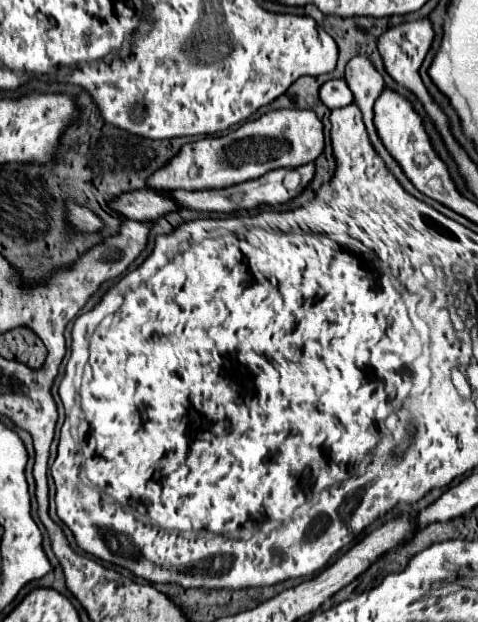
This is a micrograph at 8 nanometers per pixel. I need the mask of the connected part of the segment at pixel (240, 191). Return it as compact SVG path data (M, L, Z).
M307 163L303 167L297 169L301 173L301 187L297 191L287 191L283 187L283 177L285 177L285 169L275 169L271 173L265 173L263 177L255 179L255 181L245 181L245 183L239 183L239 185L233 185L233 187L227 187L227 189L203 189L203 191L171 191L169 195L179 201L179 205L183 205L185 209L197 209L197 211L225 211L225 213L233 213L233 211L249 211L249 209L255 209L259 205L281 205L281 203L287 203L289 199L297 197L307 185L309 181L313 179L315 175L315 165L313 163Z

